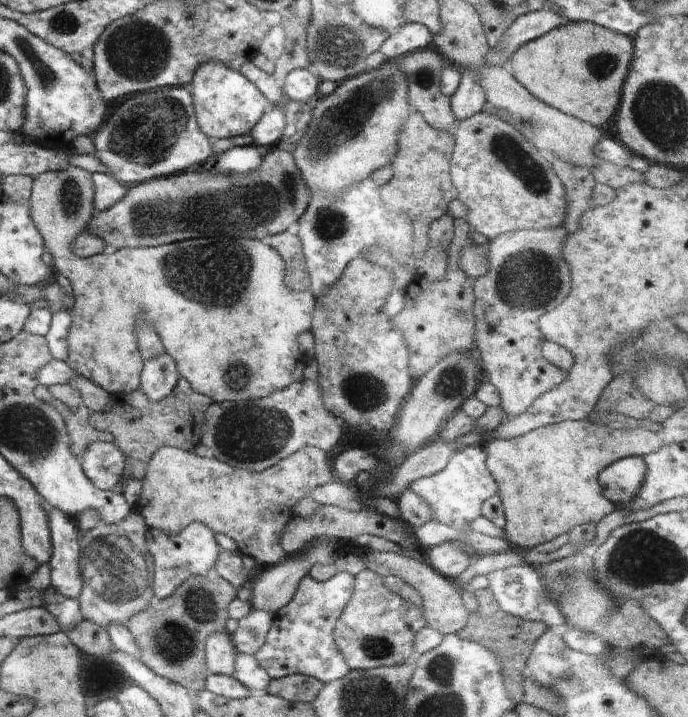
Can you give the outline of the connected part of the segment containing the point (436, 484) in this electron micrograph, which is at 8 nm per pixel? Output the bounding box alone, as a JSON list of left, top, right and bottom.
[410,445,504,532]

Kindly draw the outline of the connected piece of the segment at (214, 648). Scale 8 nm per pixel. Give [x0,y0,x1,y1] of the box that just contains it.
[205,628,238,676]

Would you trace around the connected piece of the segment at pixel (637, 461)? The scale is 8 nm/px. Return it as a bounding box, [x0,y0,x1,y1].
[598,456,646,504]

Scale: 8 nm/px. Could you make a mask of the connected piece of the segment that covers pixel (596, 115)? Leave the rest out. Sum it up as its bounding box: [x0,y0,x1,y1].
[507,22,632,126]

